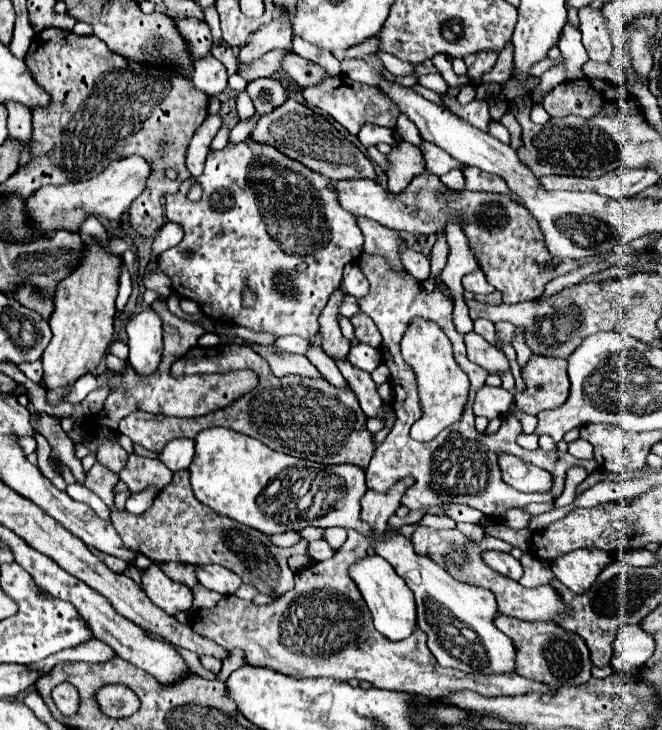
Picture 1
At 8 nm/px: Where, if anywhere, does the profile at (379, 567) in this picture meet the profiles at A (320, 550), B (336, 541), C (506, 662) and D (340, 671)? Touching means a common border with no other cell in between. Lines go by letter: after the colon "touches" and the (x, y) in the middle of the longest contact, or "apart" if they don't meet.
A: apart
B: apart
C: touches (405, 583)
D: touches (368, 607)

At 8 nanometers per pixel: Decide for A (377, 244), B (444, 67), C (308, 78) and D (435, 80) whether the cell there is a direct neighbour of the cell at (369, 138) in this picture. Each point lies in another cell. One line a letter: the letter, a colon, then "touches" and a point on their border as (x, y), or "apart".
A: apart
B: apart
C: apart
D: apart

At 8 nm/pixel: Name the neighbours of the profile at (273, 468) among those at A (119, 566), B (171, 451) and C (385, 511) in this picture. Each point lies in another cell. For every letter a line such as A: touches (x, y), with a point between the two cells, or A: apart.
A: apart
B: touches (193, 454)
C: touches (360, 508)

